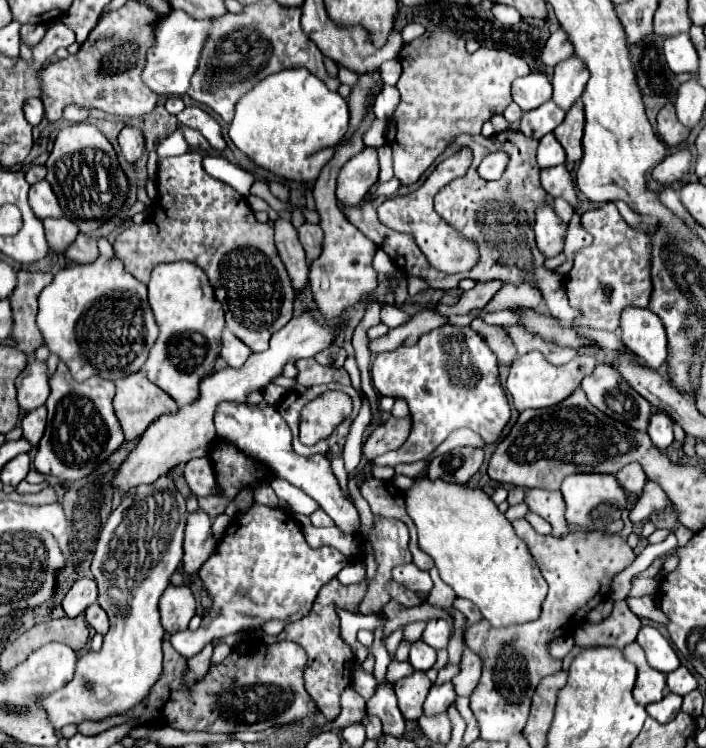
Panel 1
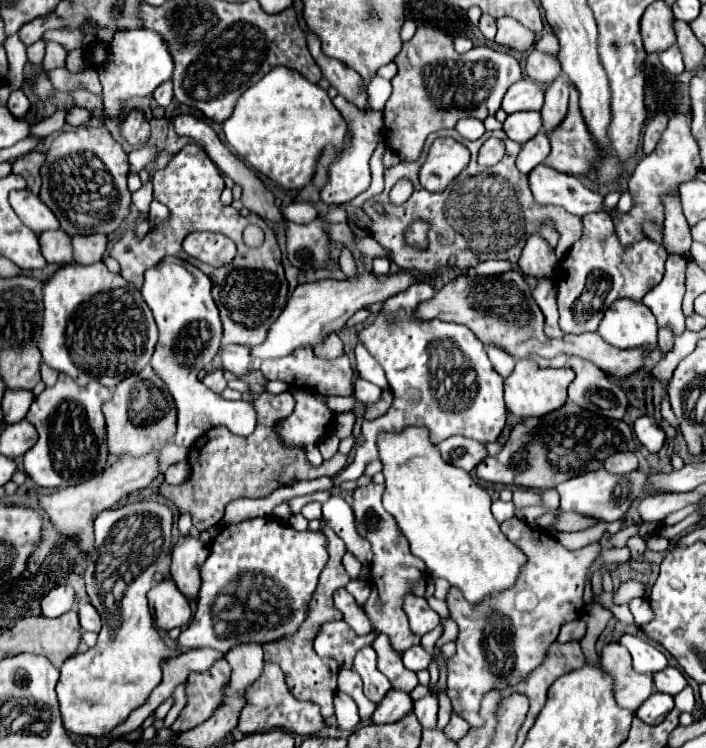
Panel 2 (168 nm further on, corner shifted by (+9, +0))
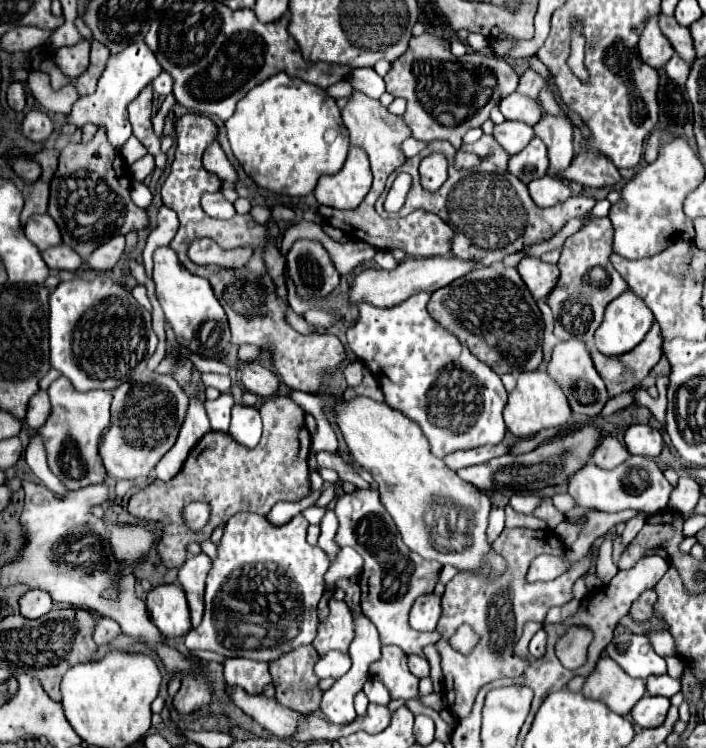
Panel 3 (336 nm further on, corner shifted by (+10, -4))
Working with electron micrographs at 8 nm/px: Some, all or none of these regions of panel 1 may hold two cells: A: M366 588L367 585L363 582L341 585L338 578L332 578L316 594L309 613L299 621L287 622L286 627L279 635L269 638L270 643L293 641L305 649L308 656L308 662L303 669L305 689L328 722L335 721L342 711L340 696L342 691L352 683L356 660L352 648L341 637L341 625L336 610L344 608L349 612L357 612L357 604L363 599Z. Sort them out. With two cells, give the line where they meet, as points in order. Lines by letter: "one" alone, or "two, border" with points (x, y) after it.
A: one

